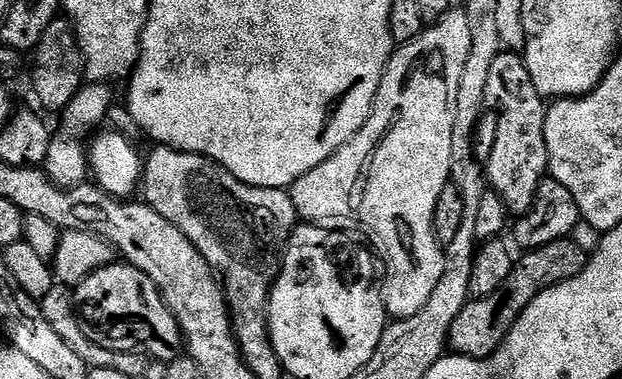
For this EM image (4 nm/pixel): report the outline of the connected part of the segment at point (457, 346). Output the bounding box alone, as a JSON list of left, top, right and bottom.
[449,239,589,361]

